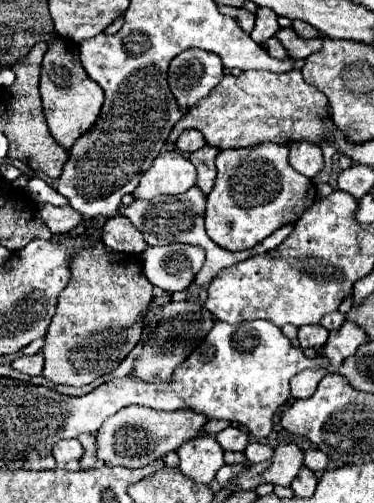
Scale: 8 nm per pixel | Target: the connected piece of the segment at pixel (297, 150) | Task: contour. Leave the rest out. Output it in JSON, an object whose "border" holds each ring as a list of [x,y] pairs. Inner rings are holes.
{"border":[[[294,141],[290,143],[290,165],[308,179],[314,179],[324,171],[324,155],[316,143]]]}

